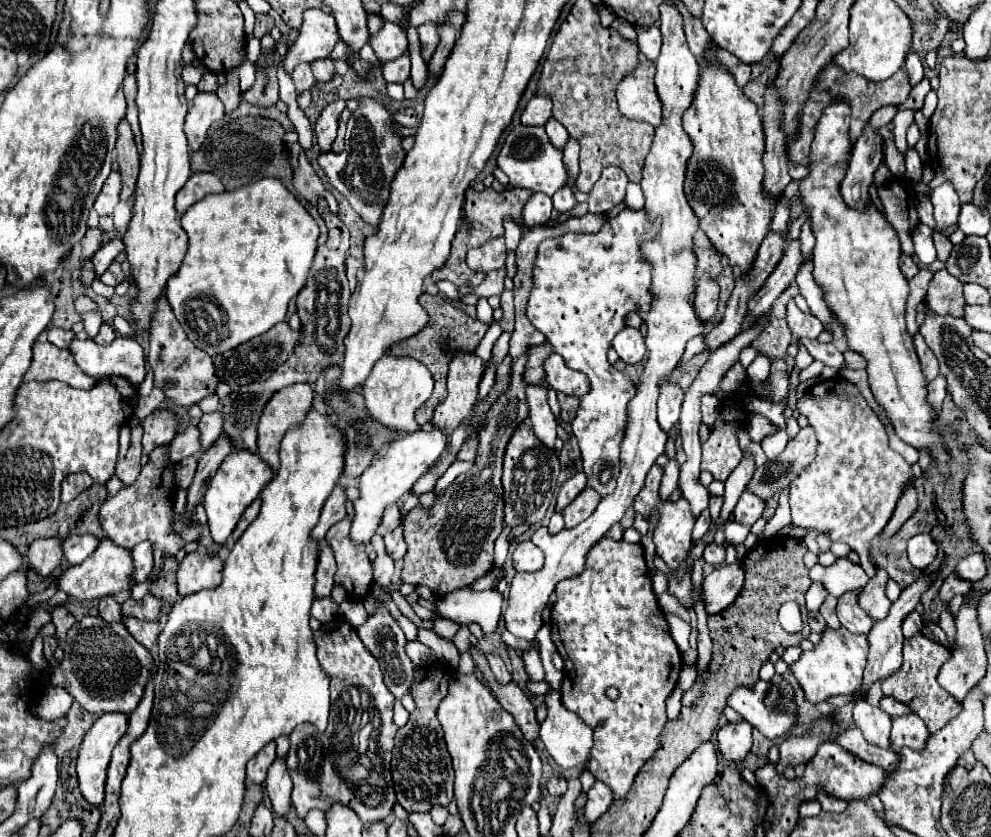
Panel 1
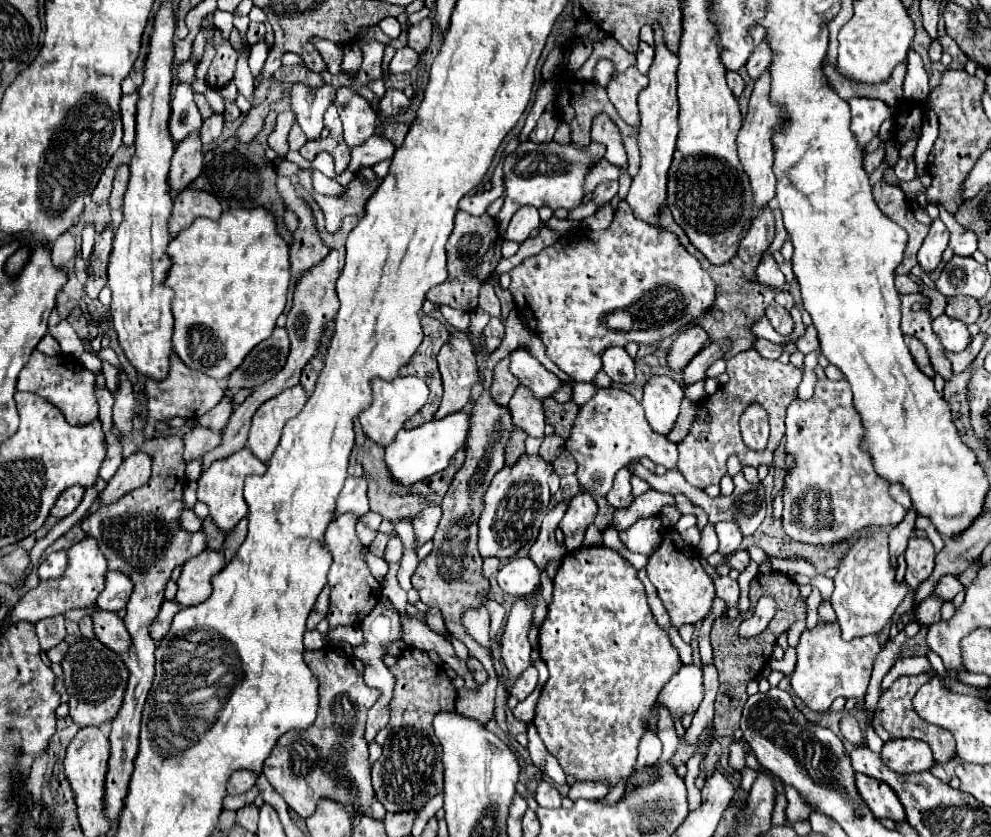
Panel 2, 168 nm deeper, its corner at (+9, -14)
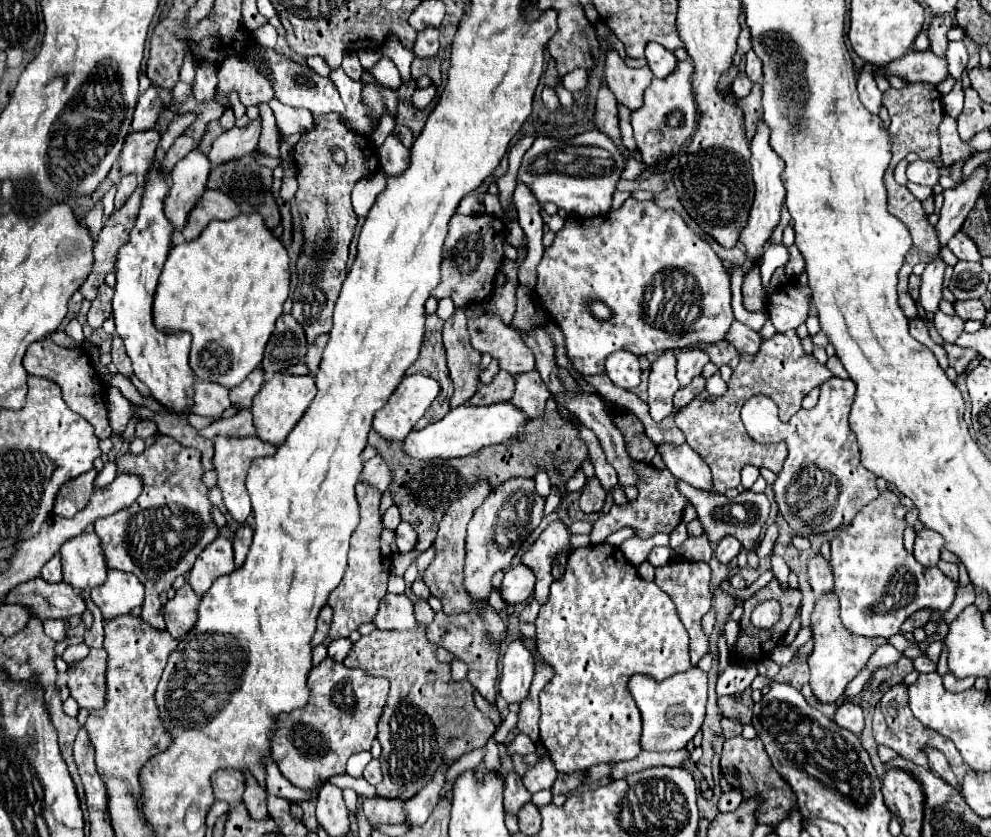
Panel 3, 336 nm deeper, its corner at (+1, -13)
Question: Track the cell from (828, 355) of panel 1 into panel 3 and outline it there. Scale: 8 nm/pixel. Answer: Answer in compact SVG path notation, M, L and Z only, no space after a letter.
M734 321L732 327L730 327L730 331L726 333L726 341L734 343L734 347L736 347L740 353L756 355L756 351L760 349L762 337L760 337L760 333L748 329L748 327L742 325L740 321Z

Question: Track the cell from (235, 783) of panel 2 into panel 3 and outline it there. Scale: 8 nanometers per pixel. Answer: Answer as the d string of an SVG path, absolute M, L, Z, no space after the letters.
M222 769L222 771L216 771L216 775L212 777L212 787L214 787L216 799L226 801L232 807L238 807L242 803L246 779L244 779L242 771Z

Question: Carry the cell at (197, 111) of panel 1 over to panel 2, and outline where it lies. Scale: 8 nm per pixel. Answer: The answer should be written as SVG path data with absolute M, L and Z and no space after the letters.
M192 132L178 144L172 156L172 166L168 174L170 192L176 194L188 188L192 180L200 176L200 172L202 172L202 142L198 132Z

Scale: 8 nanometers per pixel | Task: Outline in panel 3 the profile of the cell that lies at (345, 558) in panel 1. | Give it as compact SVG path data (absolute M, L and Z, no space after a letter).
M364 483L356 485L356 499L360 503L360 523L350 539L350 551L348 551L348 569L340 585L330 593L328 605L334 607L334 619L330 627L330 637L350 637L352 631L356 631L364 623L372 623L382 597L386 595L386 581L388 581L388 567L382 555L382 535L384 525L378 515L380 505L380 493L372 487L364 487Z

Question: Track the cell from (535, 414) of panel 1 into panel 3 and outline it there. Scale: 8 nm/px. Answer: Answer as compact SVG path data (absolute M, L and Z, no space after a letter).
M536 371L528 375L514 375L516 379L516 395L512 399L514 407L528 415L528 419L542 419L546 415L546 401L552 395L546 383L540 379Z

